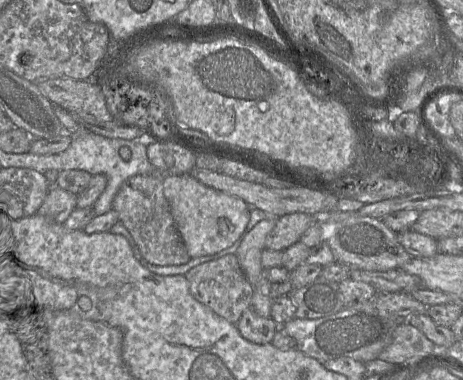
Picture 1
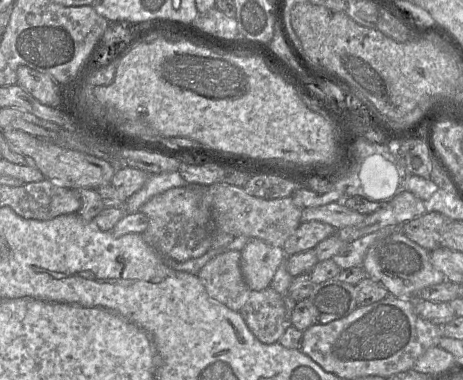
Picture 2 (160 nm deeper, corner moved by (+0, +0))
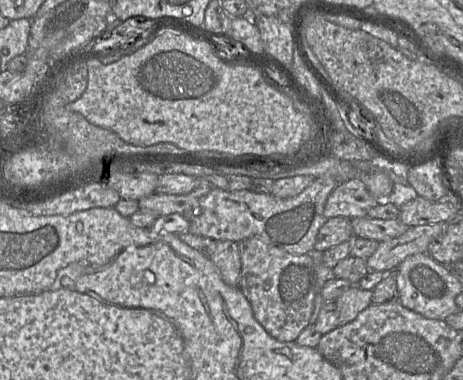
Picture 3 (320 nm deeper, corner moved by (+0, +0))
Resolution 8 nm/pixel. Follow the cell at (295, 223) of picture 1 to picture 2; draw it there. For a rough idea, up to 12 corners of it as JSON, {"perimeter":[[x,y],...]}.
{"perimeter":[[302,222],[285,241],[286,255],[314,249],[336,229],[324,222]]}

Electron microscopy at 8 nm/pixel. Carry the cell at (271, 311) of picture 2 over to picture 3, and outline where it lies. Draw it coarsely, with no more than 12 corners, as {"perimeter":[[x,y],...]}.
{"perimeter":[[238,242],[239,289],[275,339],[314,324],[332,269]]}

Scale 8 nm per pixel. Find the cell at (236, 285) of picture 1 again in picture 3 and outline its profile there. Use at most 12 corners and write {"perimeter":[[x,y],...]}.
{"perimeter":[[218,241],[208,257],[228,286],[239,287],[237,242]]}

